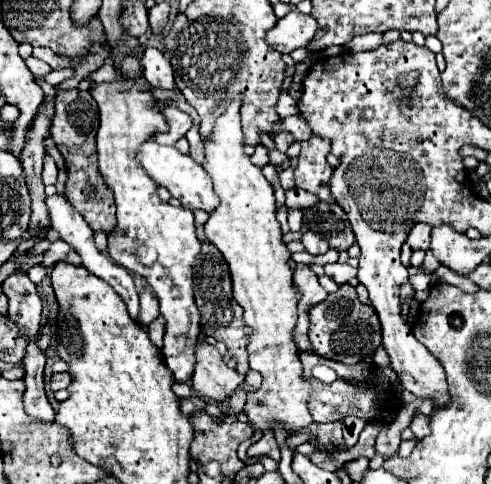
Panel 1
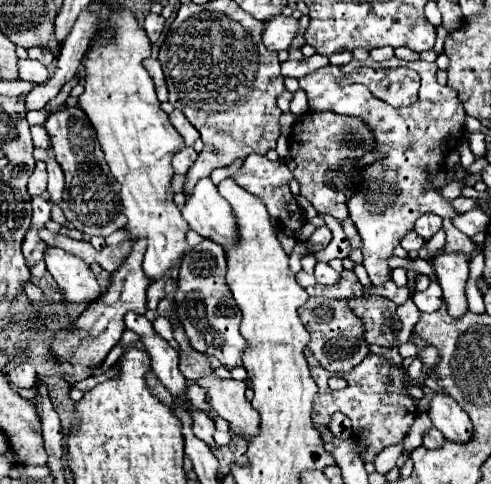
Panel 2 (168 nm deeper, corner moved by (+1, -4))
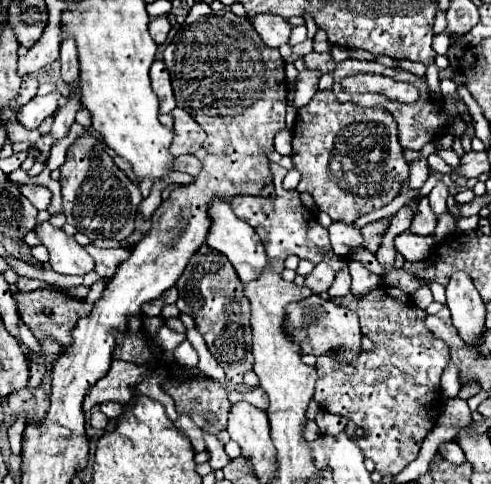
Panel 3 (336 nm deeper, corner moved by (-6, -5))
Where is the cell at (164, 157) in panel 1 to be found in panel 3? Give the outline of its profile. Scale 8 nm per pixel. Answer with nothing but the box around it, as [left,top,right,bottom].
[207,200,269,284]

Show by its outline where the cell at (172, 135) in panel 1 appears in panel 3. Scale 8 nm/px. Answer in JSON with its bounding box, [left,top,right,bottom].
[170,108,205,156]

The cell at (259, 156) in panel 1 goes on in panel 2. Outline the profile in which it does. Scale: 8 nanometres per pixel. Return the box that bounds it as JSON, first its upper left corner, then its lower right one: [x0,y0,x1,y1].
[232,153,304,237]

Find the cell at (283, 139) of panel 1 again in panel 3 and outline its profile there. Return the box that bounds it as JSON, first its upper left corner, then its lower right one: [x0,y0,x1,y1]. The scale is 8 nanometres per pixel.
[295,70,321,108]

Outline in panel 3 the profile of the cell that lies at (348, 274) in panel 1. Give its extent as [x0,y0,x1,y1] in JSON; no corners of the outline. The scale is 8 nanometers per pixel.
[305,264,335,294]

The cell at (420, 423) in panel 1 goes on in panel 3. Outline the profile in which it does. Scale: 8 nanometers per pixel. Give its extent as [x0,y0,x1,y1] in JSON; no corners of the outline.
[439,442,467,464]

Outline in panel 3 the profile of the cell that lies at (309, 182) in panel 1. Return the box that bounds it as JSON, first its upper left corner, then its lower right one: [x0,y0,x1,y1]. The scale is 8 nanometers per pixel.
[293,90,409,222]

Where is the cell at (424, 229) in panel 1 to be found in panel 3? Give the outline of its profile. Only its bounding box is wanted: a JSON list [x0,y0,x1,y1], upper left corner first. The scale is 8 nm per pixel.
[429,180,449,216]

